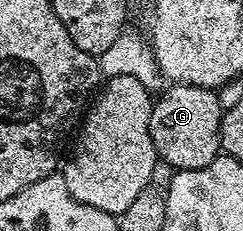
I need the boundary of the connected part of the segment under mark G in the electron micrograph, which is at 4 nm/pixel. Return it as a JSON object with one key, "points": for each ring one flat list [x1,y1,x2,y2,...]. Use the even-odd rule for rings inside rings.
{"points":[[173,83,168,87,172,88,165,87,159,93,161,96,153,103,150,114,150,138,156,147,156,155,172,170,206,166,221,155,222,111,217,93,211,88,199,88,193,84]]}

